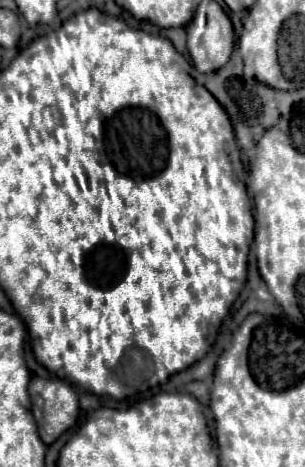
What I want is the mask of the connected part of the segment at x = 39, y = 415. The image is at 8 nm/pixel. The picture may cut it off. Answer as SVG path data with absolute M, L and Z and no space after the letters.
M34 376L29 385L32 413L44 444L52 444L78 418L78 396L59 378Z

